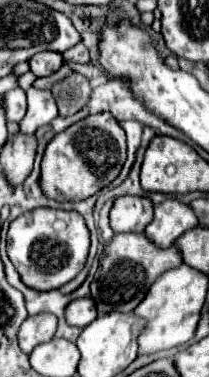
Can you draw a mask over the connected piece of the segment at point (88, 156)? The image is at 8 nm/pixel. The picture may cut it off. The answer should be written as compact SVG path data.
M100 112L72 124L70 128L56 134L48 142L42 158L40 186L44 194L52 200L78 202L108 186L118 176L124 162L126 162L124 130L120 128L118 120L112 114Z

